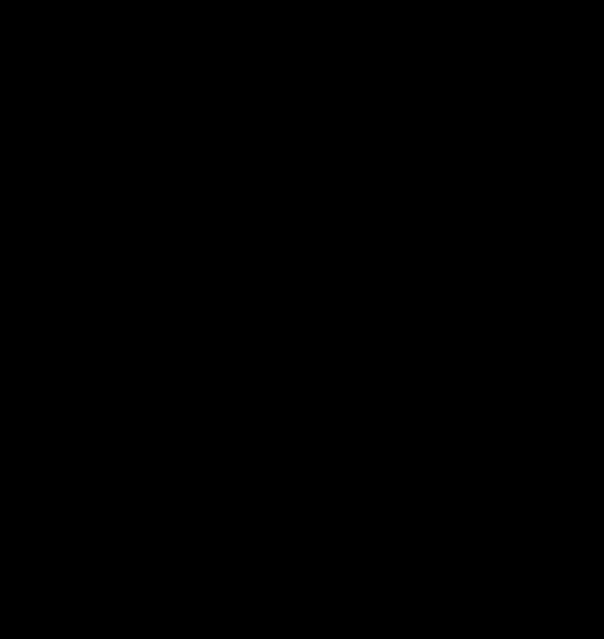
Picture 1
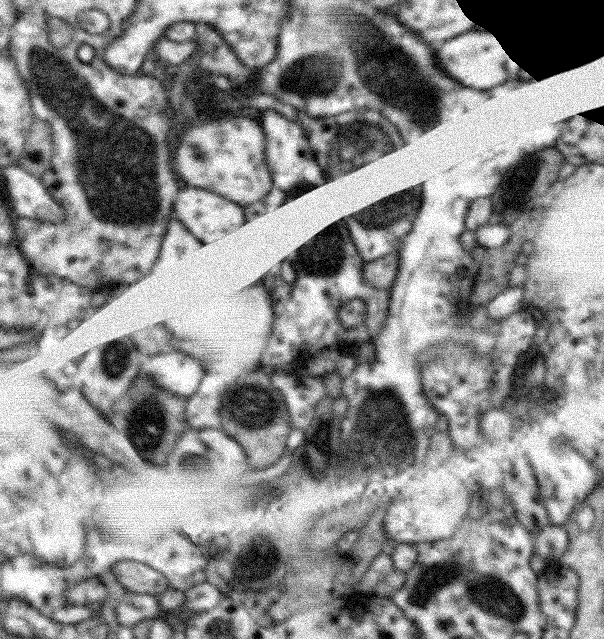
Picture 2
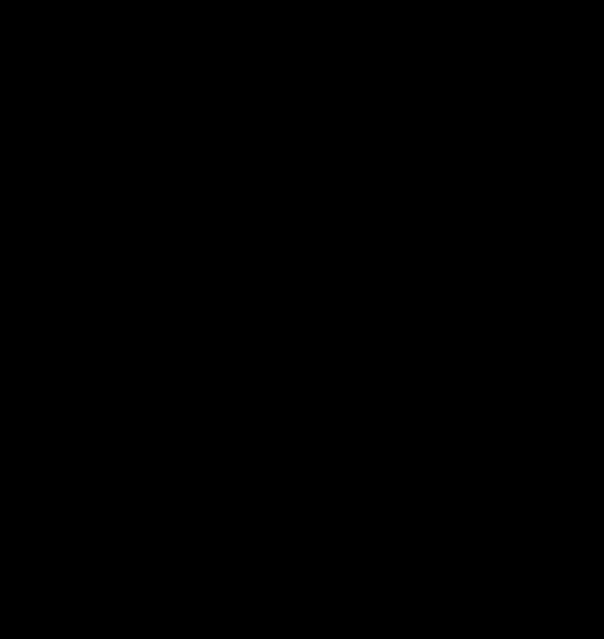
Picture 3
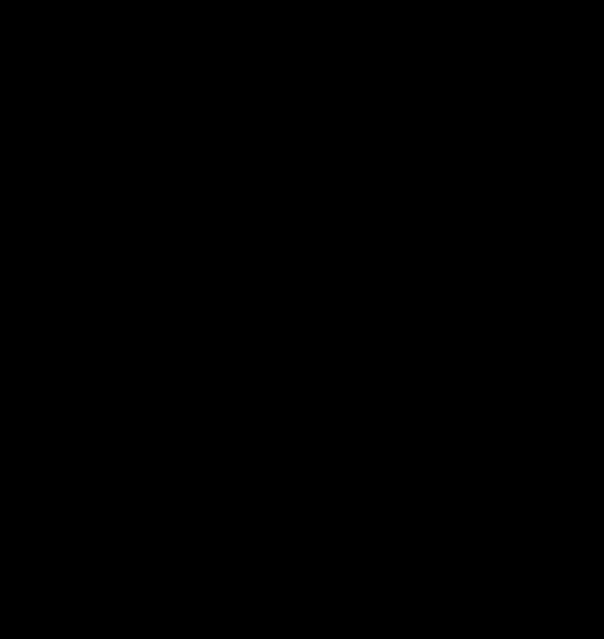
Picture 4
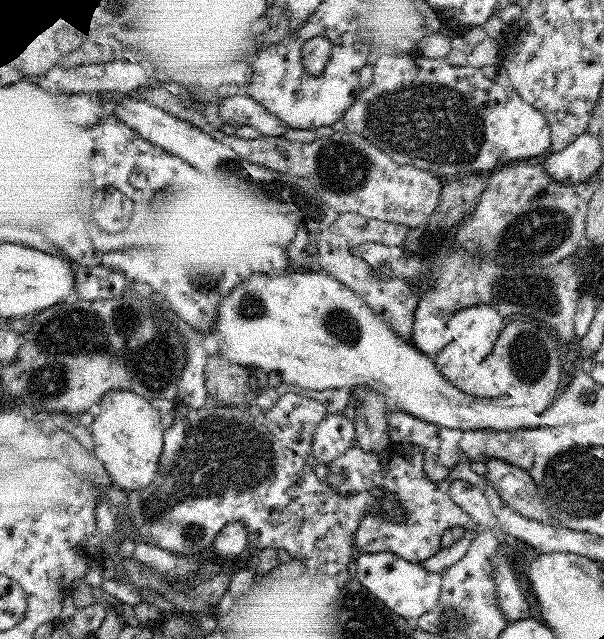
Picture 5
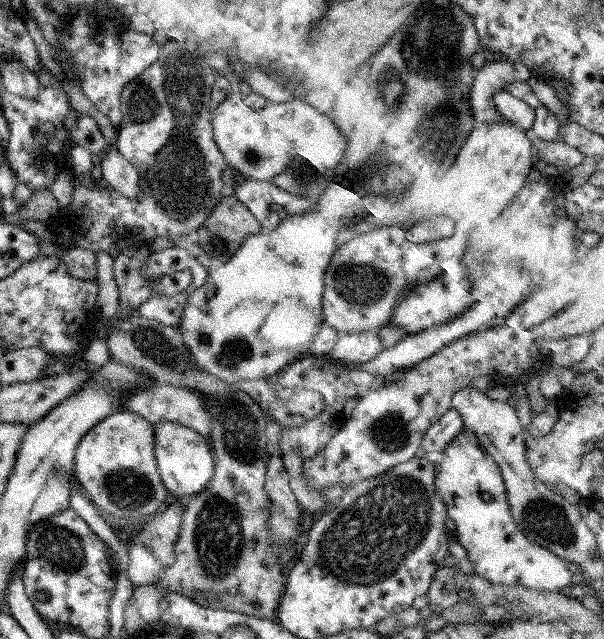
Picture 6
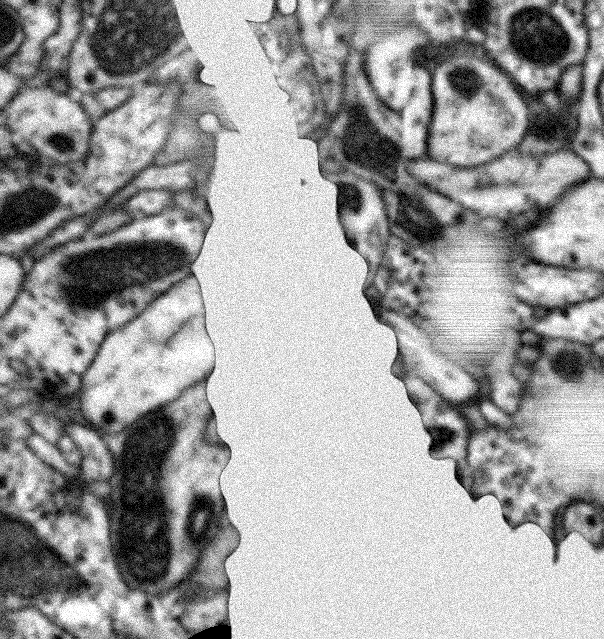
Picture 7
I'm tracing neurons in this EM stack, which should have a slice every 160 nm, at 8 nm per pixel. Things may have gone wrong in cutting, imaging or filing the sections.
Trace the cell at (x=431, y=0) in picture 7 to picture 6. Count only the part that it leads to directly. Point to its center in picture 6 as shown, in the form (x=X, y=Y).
(x=142, y=570)

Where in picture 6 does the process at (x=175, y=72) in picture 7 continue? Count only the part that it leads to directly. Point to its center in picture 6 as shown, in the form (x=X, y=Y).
(x=339, y=391)

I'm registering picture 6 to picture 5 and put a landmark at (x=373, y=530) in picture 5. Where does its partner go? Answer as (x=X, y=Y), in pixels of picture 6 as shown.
(x=36, y=267)

